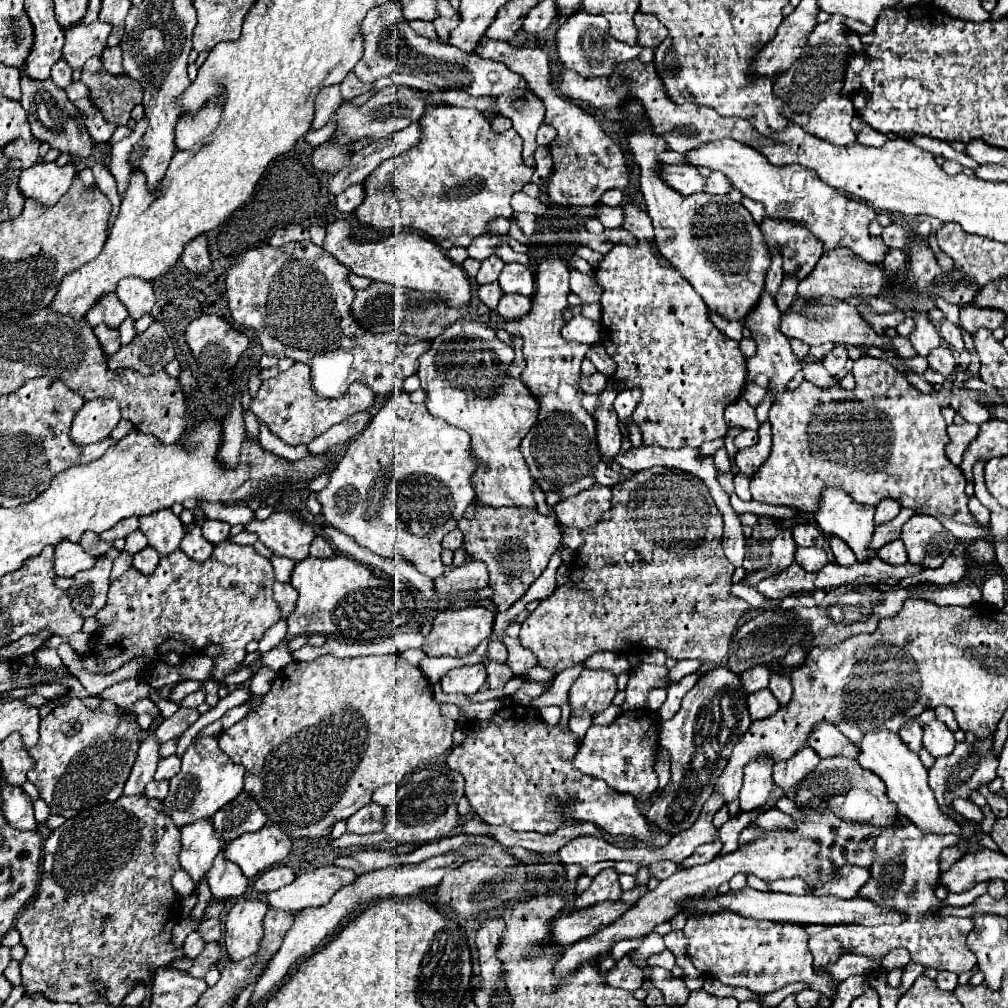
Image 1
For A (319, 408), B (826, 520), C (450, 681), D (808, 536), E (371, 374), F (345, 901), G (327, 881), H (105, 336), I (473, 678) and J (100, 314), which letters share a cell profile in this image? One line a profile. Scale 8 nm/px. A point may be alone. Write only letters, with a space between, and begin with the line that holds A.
A
B
C I
D
E
F
G
H
J

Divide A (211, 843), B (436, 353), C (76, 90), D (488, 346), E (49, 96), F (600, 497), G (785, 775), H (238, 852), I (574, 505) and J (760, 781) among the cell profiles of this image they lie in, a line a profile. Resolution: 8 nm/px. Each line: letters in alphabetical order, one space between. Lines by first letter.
A
B D
C
E
F I
G
H
J

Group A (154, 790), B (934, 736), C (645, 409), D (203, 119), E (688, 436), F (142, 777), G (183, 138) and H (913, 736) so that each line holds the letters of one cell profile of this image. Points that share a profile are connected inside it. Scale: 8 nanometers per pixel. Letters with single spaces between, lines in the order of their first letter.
A
B
C E
D G
F
H

